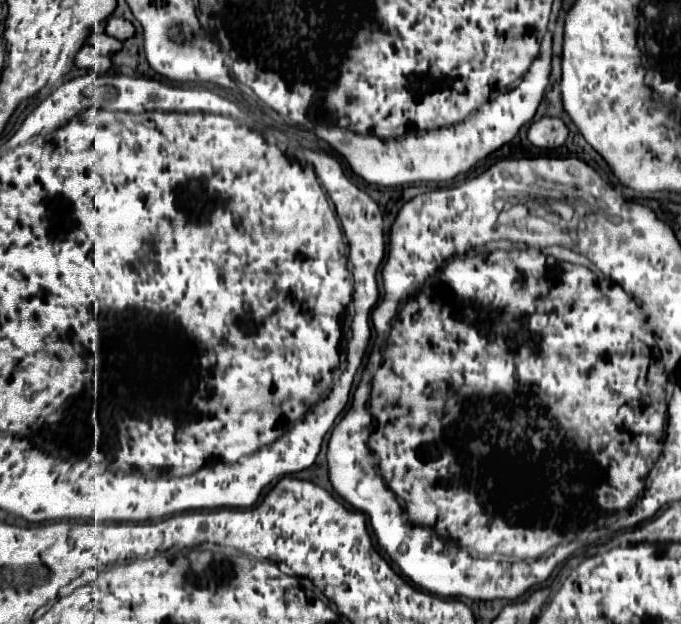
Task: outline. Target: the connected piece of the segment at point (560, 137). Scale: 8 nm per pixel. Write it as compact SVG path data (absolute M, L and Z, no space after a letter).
M540 118L528 128L528 140L538 148L562 146L568 136L568 128L560 118Z

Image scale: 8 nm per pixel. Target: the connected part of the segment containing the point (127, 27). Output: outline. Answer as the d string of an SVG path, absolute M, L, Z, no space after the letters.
M112 16L108 18L106 22L106 32L118 40L128 40L132 34L134 34L134 26L126 20L126 18L118 18L118 16Z

